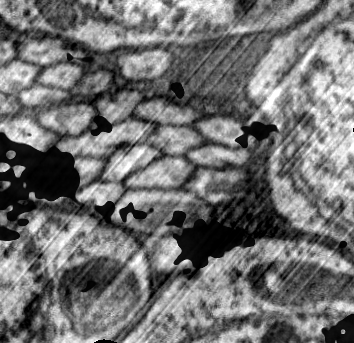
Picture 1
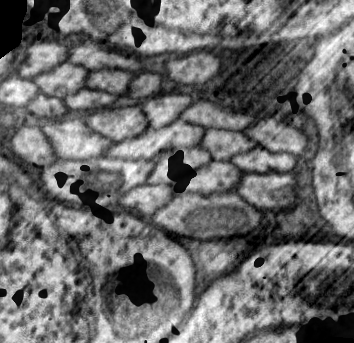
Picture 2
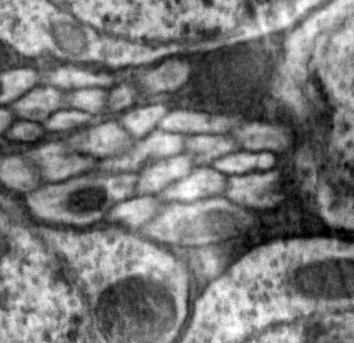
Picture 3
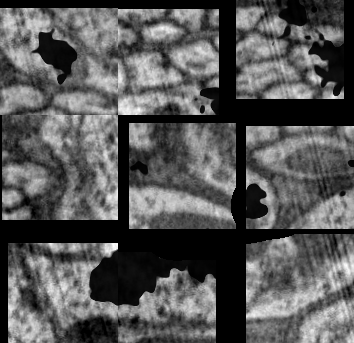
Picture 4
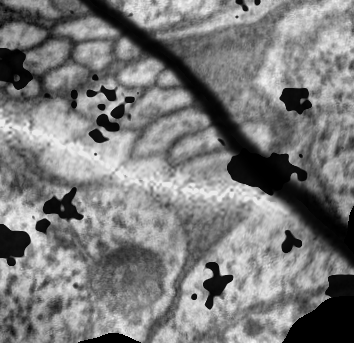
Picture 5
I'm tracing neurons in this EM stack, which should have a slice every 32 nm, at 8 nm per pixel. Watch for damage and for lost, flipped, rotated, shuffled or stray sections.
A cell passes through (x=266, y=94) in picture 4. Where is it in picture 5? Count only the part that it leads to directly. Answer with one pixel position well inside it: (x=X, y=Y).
(x=212, y=138)

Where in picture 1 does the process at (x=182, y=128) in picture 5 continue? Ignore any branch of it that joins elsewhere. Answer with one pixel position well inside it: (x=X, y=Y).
(x=127, y=160)

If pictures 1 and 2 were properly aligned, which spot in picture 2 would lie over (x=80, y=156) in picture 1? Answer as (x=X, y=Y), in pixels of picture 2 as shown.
(x=123, y=160)

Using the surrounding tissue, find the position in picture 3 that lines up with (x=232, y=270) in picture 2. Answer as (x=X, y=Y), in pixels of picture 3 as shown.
(x=223, y=274)

